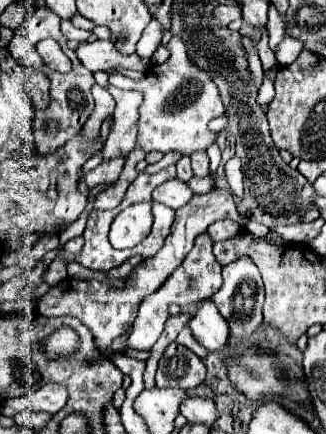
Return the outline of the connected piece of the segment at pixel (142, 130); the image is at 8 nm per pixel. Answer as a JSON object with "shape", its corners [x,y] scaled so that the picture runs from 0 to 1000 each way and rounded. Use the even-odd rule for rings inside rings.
{"shape":[[[528,85],[515,94],[515,113],[528,122],[521,136],[491,150],[466,150],[436,182],[411,187],[399,177],[344,164],[331,187],[362,205],[417,205],[442,219],[442,233],[429,242],[423,325],[417,325],[417,334],[442,353],[460,348],[515,353],[546,343],[564,357],[589,357],[595,348],[626,348],[650,329],[663,329],[663,306],[638,297],[638,283],[687,265],[693,247],[644,168],[613,159],[589,141],[564,94],[552,85]]]}

